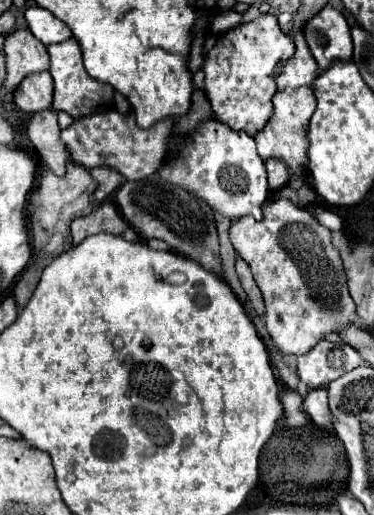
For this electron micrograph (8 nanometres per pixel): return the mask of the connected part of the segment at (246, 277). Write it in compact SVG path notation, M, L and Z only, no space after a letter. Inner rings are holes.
M236 258L236 272L238 272L240 284L242 284L242 288L244 288L246 296L250 298L252 306L254 306L254 308L256 308L256 312L264 318L264 300L262 300L262 294L260 294L260 290L258 290L258 286L256 286L256 282L254 282L254 278L252 278L252 272L250 272L248 264L246 264L244 260L240 260L240 258Z

